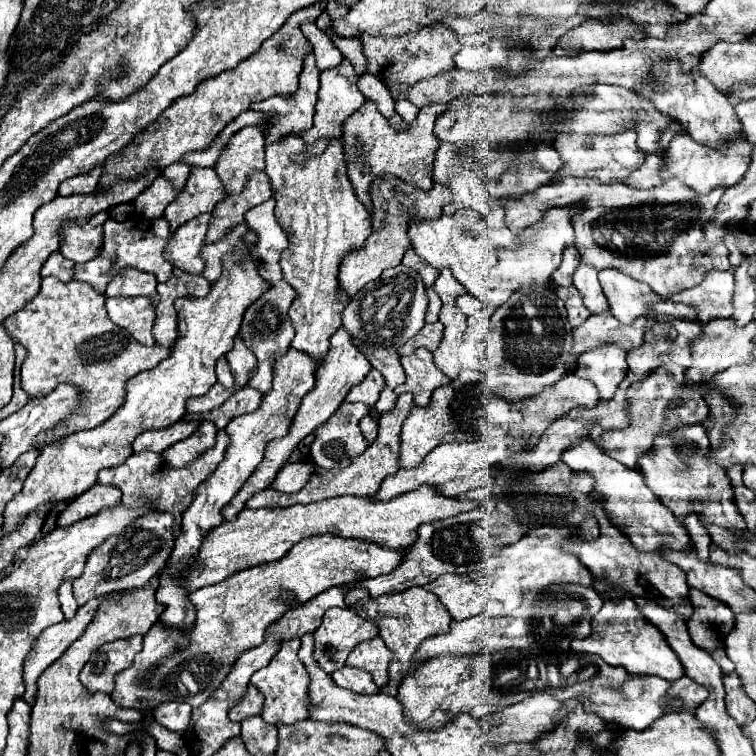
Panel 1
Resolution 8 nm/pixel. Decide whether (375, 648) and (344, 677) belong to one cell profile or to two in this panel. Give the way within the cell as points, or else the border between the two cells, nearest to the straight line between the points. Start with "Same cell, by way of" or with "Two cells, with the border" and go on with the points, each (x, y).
Two cells, with the border (346, 664), (350, 667), (359, 667), (368, 671), (369, 674), (372, 674), (374, 683), (376, 683), (376, 685), (379, 688), (381, 688)

